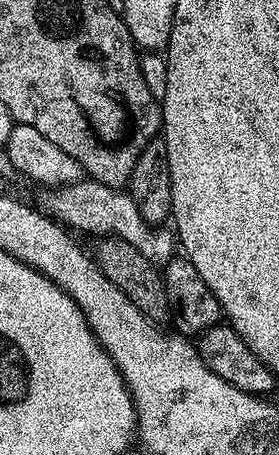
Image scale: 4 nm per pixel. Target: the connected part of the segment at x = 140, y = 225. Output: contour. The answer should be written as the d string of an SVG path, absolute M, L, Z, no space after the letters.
M81 180L59 187L53 194L56 194L52 198L52 206L56 209L54 211L56 220L73 231L81 230L84 234L121 238L126 240L126 244L138 248L142 256L157 264L167 263L177 253L178 242L173 231L144 219L138 204L134 204L131 193L123 189L107 186L101 182Z

